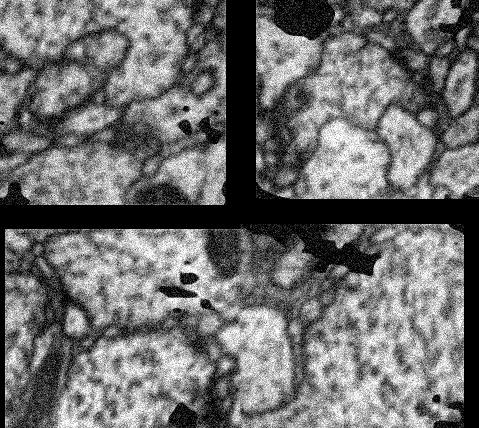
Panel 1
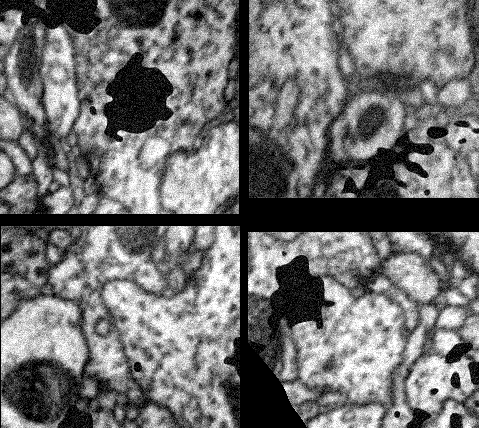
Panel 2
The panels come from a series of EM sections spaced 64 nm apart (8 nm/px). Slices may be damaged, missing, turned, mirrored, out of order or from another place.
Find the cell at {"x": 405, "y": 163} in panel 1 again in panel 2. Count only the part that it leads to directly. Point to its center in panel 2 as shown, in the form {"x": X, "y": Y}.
{"x": 433, "y": 379}

